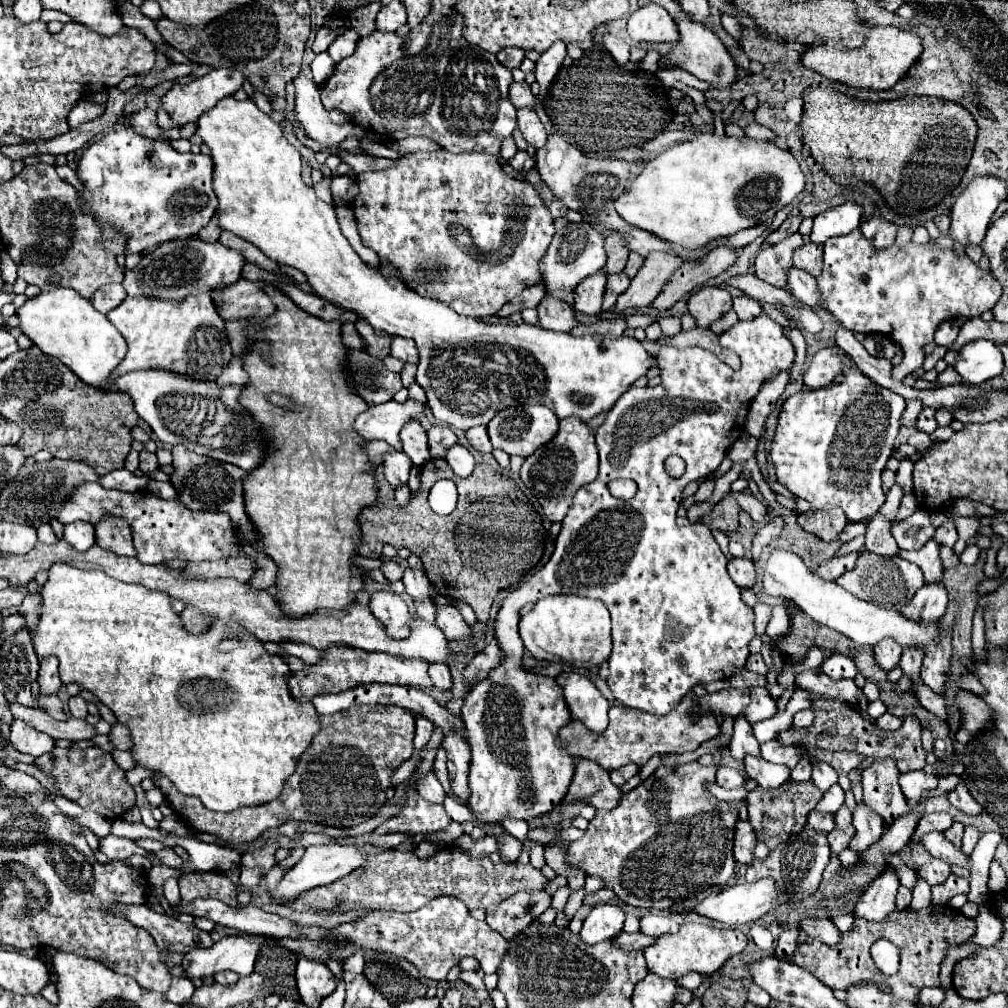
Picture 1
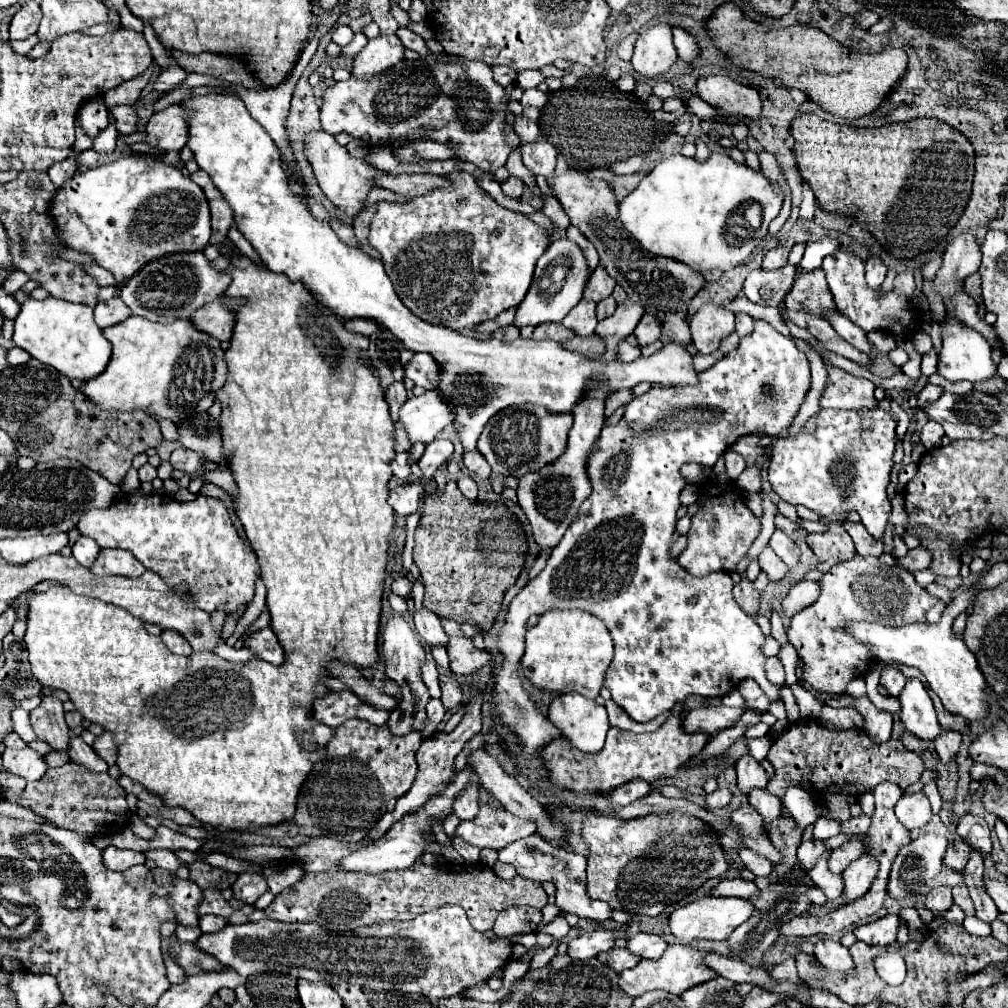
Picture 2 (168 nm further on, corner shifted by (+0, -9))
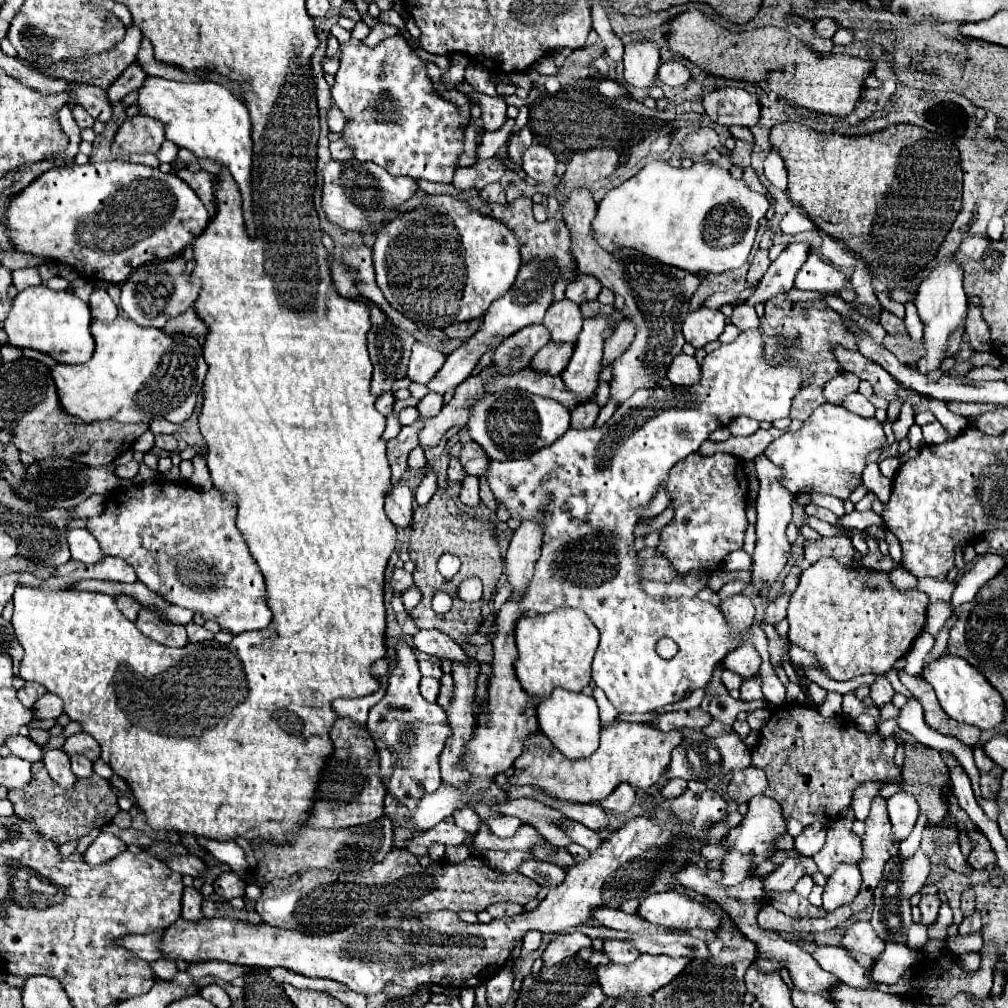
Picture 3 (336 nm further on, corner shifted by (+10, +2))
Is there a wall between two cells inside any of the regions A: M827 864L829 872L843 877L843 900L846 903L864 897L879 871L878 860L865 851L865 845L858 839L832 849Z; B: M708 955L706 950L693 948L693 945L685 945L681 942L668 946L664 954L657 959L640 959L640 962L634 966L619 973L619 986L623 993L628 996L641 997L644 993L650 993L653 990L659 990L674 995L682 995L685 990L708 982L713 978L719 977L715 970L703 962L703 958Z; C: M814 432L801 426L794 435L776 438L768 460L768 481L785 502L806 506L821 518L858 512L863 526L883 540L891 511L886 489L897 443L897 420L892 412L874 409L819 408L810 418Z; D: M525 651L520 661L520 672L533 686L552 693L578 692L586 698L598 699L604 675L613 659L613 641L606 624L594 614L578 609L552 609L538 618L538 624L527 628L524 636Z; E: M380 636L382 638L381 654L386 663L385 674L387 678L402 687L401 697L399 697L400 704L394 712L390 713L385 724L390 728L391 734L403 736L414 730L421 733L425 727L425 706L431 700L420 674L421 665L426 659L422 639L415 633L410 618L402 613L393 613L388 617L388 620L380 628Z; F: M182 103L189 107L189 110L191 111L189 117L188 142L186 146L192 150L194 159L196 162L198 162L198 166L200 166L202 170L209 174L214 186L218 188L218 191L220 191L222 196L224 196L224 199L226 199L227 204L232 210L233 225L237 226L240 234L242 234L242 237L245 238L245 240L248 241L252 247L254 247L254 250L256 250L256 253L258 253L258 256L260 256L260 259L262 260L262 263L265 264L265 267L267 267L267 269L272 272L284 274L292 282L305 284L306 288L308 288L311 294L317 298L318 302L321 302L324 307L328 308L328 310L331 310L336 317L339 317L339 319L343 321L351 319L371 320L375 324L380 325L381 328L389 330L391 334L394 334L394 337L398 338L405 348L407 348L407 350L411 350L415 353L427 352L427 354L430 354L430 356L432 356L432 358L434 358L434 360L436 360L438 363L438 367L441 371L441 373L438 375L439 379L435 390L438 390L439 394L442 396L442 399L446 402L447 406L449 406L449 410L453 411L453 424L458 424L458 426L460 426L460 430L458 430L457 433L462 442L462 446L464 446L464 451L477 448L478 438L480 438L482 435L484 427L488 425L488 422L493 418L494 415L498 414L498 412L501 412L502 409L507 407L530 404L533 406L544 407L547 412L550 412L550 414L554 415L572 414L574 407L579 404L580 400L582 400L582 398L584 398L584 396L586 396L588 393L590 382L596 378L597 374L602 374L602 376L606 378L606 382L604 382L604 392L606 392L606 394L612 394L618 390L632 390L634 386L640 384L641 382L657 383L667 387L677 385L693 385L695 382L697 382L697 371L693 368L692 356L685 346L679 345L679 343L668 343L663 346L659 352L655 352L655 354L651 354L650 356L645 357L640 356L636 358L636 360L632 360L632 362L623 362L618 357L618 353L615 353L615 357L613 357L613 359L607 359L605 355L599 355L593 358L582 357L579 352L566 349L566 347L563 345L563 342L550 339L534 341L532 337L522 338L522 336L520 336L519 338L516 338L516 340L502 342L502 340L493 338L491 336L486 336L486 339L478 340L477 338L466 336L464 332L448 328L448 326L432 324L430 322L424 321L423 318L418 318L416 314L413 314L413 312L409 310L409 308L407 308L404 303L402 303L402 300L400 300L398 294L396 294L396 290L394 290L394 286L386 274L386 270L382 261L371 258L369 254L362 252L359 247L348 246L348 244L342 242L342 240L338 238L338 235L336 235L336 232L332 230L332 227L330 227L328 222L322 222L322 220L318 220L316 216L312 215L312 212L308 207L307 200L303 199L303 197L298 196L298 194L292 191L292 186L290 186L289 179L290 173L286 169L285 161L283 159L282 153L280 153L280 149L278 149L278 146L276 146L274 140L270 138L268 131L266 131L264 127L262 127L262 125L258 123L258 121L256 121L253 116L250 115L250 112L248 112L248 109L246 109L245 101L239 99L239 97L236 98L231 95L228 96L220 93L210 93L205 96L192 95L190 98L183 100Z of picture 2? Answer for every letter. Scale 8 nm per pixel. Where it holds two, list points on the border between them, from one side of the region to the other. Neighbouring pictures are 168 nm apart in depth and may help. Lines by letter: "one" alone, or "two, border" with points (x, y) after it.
A: two, border (864, 851), (843, 870), (842, 874)
B: one
C: one
D: one
E: one
F: one

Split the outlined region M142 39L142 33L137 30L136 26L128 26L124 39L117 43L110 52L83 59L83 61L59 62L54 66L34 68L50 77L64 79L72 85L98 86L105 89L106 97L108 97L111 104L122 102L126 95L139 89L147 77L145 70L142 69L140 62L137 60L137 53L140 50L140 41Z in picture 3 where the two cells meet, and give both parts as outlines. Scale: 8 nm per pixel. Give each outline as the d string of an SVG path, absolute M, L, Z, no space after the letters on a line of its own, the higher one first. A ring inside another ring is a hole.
M128 26L124 39L110 52L83 59L83 61L59 62L54 66L34 68L50 77L64 79L72 85L85 84L108 89L122 71L137 60L142 39L142 33L136 26Z
M134 60L134 63L128 65L122 74L119 75L112 85L108 86L108 89L105 89L106 97L111 104L122 102L122 99L126 97L130 92L136 91L144 83L147 74L140 62Z

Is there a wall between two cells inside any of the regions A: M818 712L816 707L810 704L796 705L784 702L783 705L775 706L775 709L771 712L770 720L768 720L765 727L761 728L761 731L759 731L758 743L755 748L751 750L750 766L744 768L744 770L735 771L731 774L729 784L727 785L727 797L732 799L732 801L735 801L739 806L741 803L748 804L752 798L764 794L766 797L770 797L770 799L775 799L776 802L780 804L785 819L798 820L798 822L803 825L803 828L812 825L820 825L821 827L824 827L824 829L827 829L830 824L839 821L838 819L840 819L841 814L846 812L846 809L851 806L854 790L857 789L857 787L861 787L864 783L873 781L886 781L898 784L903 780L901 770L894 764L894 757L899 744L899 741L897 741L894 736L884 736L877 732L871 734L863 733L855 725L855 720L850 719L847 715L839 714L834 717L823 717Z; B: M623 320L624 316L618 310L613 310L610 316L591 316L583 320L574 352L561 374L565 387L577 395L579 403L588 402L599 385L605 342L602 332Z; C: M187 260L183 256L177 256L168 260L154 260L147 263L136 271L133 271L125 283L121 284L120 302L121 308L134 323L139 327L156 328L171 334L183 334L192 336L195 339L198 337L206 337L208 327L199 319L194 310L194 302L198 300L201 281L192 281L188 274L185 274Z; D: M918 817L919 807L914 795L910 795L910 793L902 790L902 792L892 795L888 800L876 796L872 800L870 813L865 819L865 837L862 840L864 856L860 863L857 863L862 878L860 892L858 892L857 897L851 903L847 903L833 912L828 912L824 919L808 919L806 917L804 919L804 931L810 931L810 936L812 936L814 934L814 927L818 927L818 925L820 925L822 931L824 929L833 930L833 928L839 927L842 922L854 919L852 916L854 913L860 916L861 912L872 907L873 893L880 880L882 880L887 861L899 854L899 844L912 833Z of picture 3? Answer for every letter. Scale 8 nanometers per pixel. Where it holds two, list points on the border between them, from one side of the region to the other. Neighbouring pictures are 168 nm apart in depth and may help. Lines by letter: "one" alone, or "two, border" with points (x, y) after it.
A: two, border (750, 766), (759, 768), (766, 775), (768, 784), (763, 793)
B: one
C: two, border (192, 308), (189, 307), (180, 314), (170, 317), (164, 324), (163, 329)
D: two, border (886, 800), (885, 806), (891, 827), (891, 838), (898, 844)

